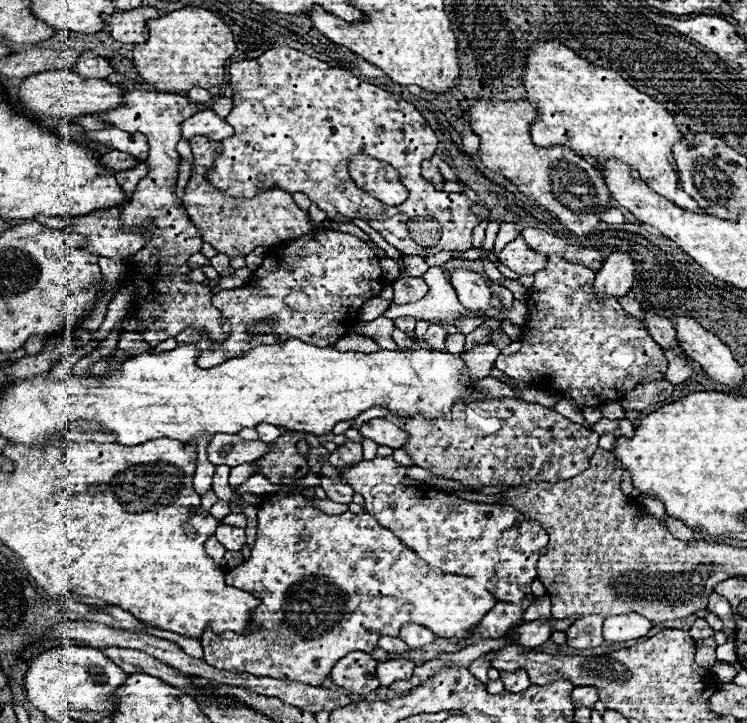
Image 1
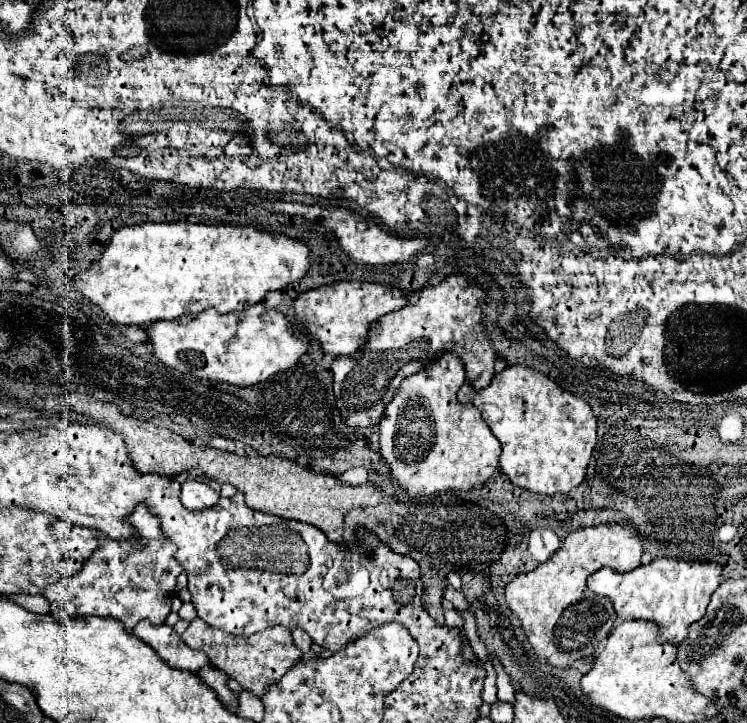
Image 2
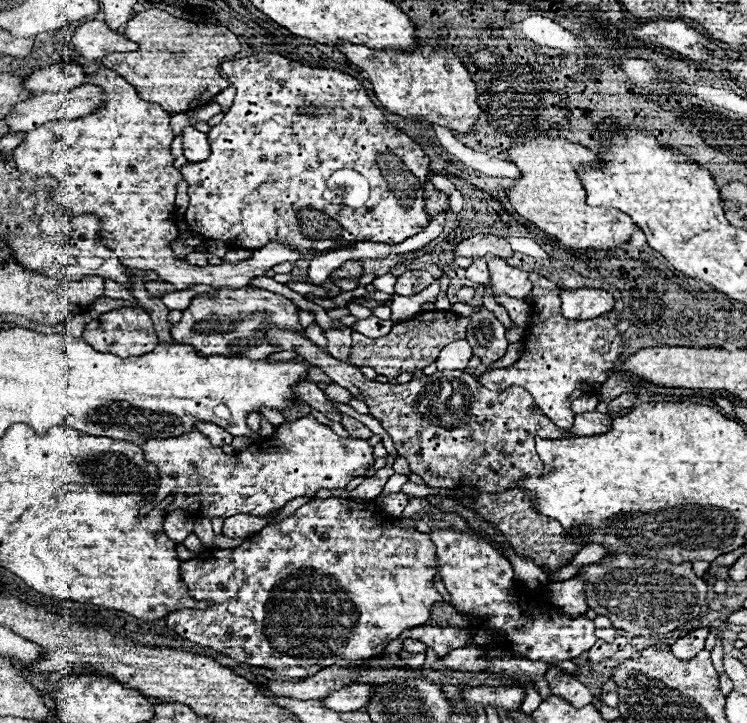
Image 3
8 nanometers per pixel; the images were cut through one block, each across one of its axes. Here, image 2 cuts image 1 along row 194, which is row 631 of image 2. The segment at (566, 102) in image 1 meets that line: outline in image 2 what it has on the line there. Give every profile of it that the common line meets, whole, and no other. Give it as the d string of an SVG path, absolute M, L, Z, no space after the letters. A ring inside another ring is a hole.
M656 558L650 564L638 566L636 570L626 574L602 568L588 578L588 588L594 594L608 596L620 620L632 618L654 620L660 626L660 640L682 642L688 636L688 626L704 616L710 596L720 586L720 580L722 580L722 566L716 562Z

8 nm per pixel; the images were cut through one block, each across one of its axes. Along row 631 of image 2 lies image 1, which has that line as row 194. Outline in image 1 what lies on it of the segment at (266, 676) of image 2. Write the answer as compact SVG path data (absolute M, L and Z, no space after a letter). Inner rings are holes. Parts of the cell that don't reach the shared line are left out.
M194 136L190 140L190 148L194 154L194 172L192 172L192 178L186 186L184 206L186 206L190 220L196 224L196 228L200 228L202 240L208 242L210 246L214 246L220 254L226 254L228 258L246 256L256 246L272 246L272 244L278 244L282 240L300 238L302 234L308 234L312 228L320 228L320 226L330 226L334 230L354 234L364 242L370 242L368 234L362 232L354 224L340 224L340 222L324 220L322 224L312 226L310 216L296 206L296 202L292 200L292 196L288 196L288 192L278 190L278 188L260 194L256 200L242 200L240 202L240 200L232 200L232 198L224 196L212 184L208 184L208 180L204 178L206 170L212 166L216 154L220 152L220 142L208 140L204 136Z

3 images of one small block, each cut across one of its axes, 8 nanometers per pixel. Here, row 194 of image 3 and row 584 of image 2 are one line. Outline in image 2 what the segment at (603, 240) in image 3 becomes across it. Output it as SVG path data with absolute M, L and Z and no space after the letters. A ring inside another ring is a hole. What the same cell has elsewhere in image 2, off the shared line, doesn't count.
M598 524L570 532L548 562L532 572L518 574L506 586L506 600L510 610L522 620L536 656L558 668L570 668L574 660L594 656L604 646L612 626L616 626L616 612L610 598L588 590L586 578L604 566L616 572L630 572L640 564L642 542L634 534L620 524Z

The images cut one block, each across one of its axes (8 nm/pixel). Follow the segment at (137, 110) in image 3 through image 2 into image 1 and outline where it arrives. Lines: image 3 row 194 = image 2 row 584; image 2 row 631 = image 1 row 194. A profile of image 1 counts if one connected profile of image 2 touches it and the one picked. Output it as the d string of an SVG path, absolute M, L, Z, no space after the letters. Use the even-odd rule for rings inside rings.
M142 162L142 164L138 164L136 168L116 172L116 180L118 180L118 184L122 184L122 188L124 188L124 192L126 192L126 202L124 202L124 204L128 204L130 194L136 190L136 184L148 174L148 170L150 170L150 168Z

